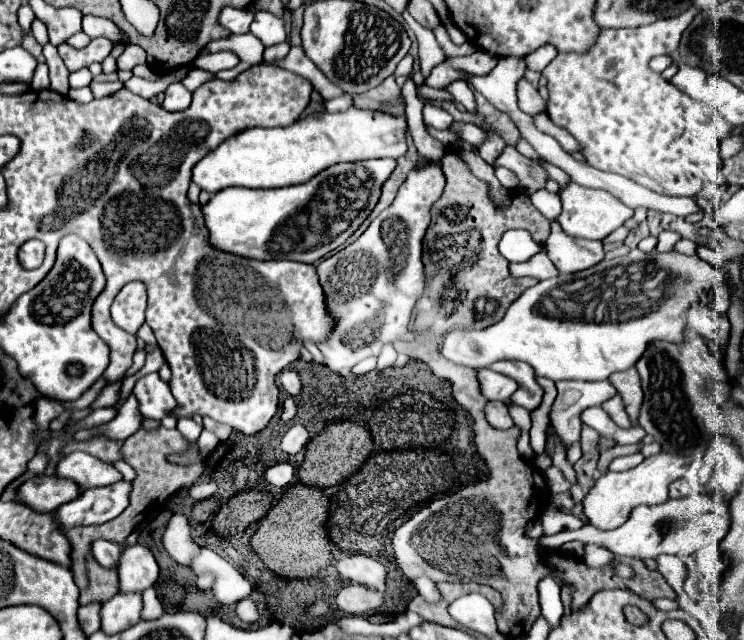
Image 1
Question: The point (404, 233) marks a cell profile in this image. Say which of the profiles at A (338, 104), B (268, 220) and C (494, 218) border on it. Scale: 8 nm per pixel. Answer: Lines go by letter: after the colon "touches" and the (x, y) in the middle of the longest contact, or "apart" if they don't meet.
A: apart
B: touches (321, 259)
C: touches (429, 222)

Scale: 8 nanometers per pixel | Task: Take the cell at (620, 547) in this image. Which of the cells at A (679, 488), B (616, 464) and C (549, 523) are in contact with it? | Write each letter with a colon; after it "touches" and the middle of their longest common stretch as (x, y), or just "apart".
A: touches (677, 497)
B: apart
C: touches (563, 530)

